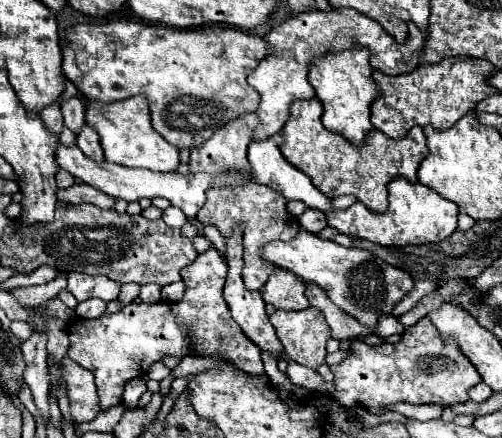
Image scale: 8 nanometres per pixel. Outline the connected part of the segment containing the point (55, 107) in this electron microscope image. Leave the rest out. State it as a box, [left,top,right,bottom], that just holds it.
[39,103,63,135]

